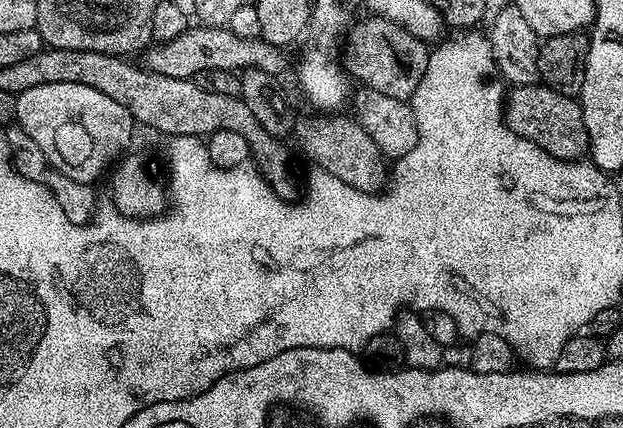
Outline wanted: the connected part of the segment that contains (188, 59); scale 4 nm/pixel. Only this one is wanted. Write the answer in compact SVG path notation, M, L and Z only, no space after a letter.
M190 26L185 32L178 34L178 38L170 38L170 42L153 43L143 53L142 64L150 72L183 80L191 80L199 77L201 72L210 70L236 72L246 68L258 68L270 77L280 78L288 68L286 53L288 52L277 44L271 44L263 38L242 38L226 26Z

